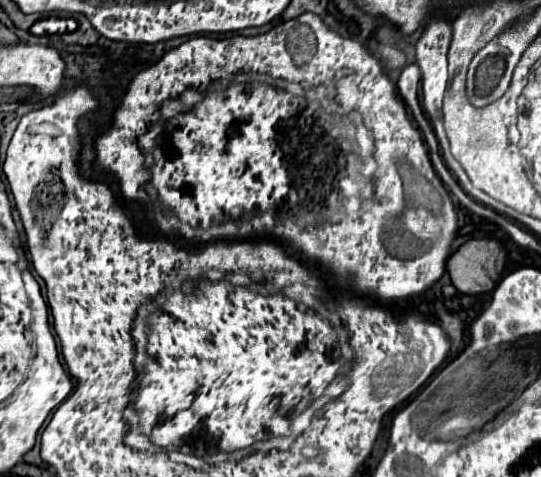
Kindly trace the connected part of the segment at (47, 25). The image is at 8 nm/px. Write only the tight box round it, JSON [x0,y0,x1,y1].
[31,19,77,35]

